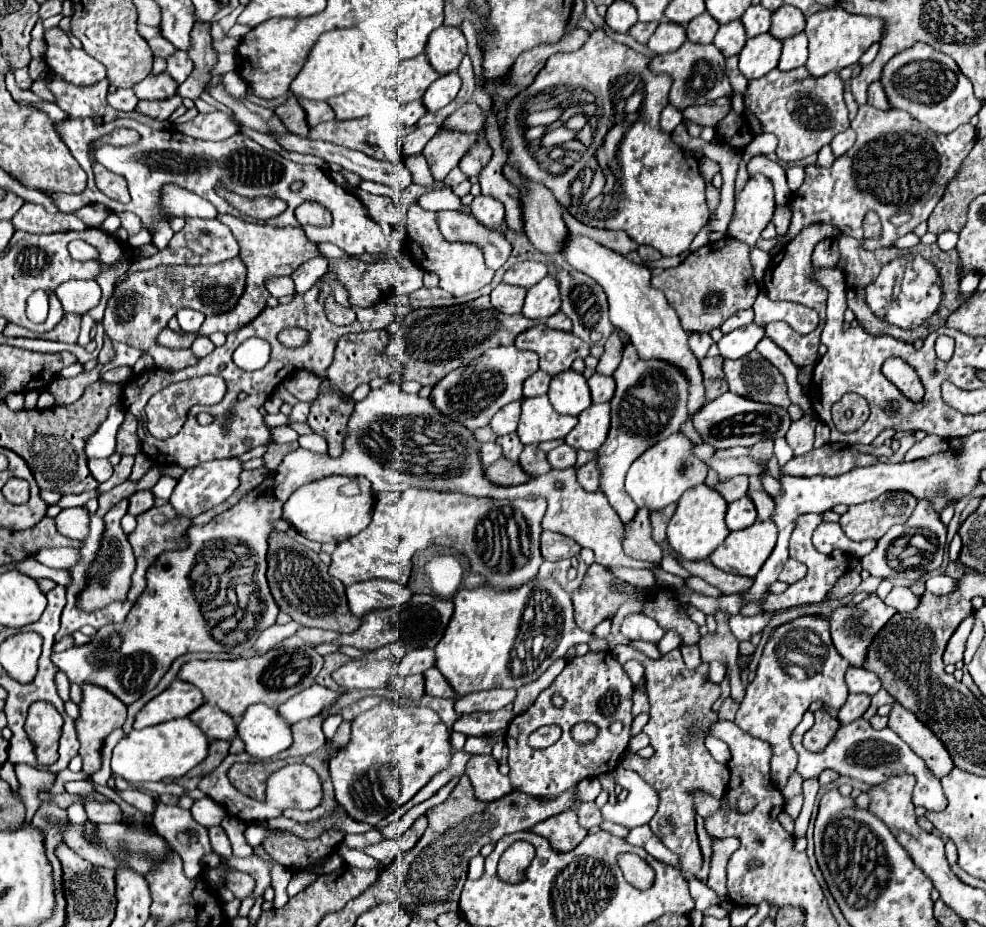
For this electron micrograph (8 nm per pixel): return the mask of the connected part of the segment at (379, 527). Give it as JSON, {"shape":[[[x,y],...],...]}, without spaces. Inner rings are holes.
{"shape":[[[406,490],[400,494],[384,492],[376,496],[376,508],[370,526],[360,534],[340,542],[332,552],[330,574],[344,586],[370,578],[386,578],[406,584],[412,572],[412,556],[418,550],[426,546],[450,546],[460,550],[470,560],[472,572],[486,576],[488,584],[500,588],[520,586],[520,582],[534,578],[544,562],[540,554],[540,522],[544,512],[544,498],[518,498],[502,502],[432,490]],[[518,506],[524,506],[524,510],[516,510]],[[510,518],[514,518],[514,522],[510,522]],[[482,520],[484,538],[480,548],[478,526]]]}

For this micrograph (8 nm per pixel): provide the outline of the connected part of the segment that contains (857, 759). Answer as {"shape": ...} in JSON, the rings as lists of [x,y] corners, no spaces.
{"shape":[[[810,712],[804,714],[800,726],[792,732],[792,746],[798,752],[798,772],[802,778],[818,778],[822,770],[834,770],[840,776],[850,776],[860,782],[866,782],[870,786],[878,786],[886,782],[892,776],[900,774],[912,774],[916,778],[916,786],[912,792],[912,802],[914,806],[924,806],[926,810],[944,810],[948,806],[948,800],[942,792],[940,780],[926,768],[924,760],[912,752],[912,748],[890,728],[884,730],[874,730],[870,722],[864,718],[858,718],[850,724],[842,724],[832,738],[832,742],[824,748],[824,752],[808,752],[802,746],[802,736],[810,728]]]}

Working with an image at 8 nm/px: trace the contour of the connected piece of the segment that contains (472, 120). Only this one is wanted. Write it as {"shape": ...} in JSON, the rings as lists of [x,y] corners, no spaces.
{"shape":[[[468,102],[462,108],[458,108],[454,114],[450,114],[442,128],[450,130],[450,132],[462,132],[462,134],[472,134],[472,132],[480,132],[484,126],[484,116],[482,110],[478,108],[478,104]]]}

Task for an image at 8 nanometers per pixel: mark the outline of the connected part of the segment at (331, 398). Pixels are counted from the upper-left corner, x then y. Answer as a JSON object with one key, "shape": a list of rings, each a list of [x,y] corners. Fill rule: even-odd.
{"shape":[[[324,390],[310,406],[308,426],[328,442],[330,456],[340,456],[352,406],[354,402],[340,398],[340,394],[334,390]]]}

